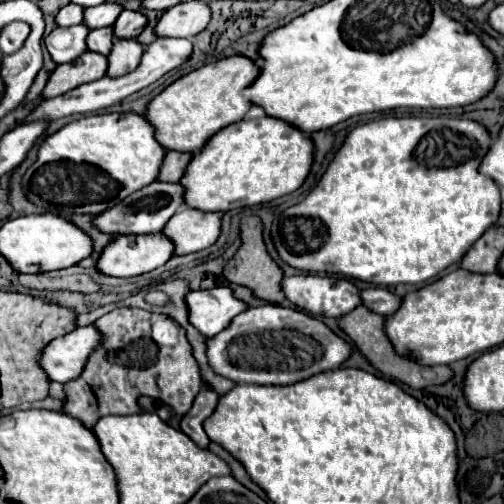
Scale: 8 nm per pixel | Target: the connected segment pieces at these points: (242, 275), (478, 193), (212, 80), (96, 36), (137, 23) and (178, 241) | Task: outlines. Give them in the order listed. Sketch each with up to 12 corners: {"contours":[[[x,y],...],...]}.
{"contours":[[[256,215],[240,221],[226,281],[280,305],[282,271],[266,253]],[[370,120],[270,229],[294,269],[424,283],[498,219],[480,123]],[[228,57],[182,75],[144,119],[166,151],[196,153],[240,121],[258,67]],[[112,27],[90,31],[86,49],[106,55],[114,41]],[[122,11],[112,27],[118,39],[136,39],[146,25],[142,13]],[[182,207],[164,225],[172,255],[210,247],[222,213]]]}

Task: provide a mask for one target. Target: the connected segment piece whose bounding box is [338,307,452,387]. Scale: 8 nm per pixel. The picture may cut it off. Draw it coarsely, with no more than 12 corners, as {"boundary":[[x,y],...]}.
{"boundary":[[356,307],[340,329],[380,373],[408,387],[444,383],[450,367],[422,367],[392,351],[384,315]]}

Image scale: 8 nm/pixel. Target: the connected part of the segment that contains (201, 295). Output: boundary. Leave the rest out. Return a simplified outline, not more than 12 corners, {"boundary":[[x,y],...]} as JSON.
{"boundary":[[228,287],[190,291],[188,321],[218,335],[246,309]]}

